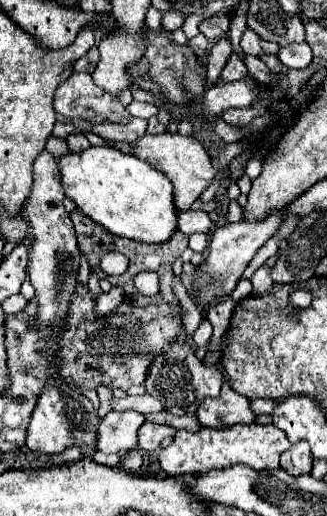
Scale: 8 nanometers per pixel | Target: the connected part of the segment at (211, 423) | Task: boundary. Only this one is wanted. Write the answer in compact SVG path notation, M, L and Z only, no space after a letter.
M227 383L222 386L218 399L204 399L198 409L198 421L212 429L232 427L236 423L254 423L256 415L250 409L250 401L236 393Z

